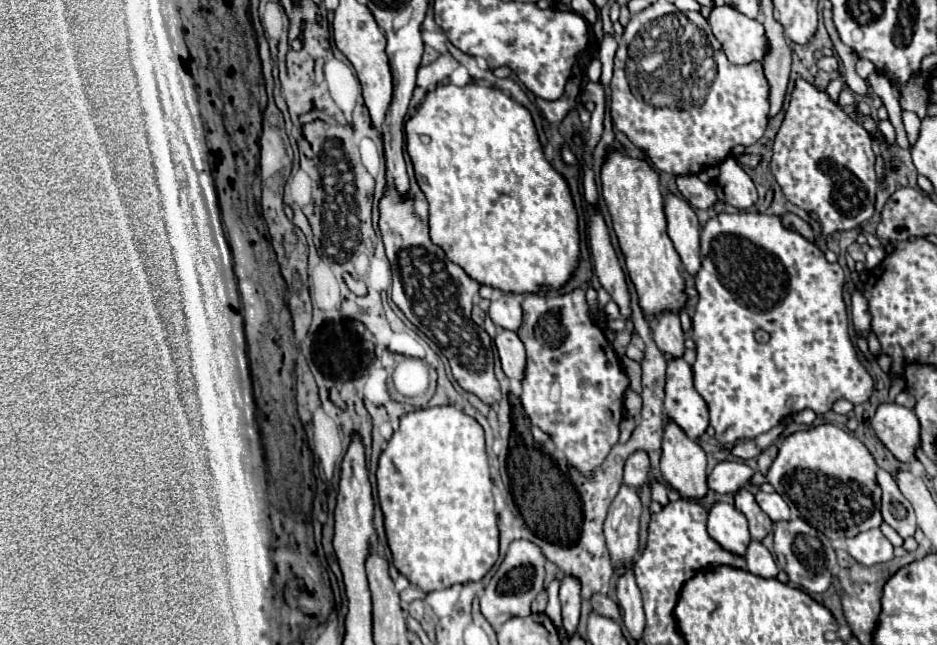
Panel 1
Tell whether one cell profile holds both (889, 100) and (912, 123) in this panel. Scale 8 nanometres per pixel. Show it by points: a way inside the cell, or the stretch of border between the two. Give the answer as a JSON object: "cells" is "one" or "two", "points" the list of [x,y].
{"cells":"two","points":[[903,110],[902,120],[910,143],[910,148]]}

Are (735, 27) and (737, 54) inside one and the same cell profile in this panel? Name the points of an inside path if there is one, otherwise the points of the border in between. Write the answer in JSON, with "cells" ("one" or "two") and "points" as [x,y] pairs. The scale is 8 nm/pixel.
{"cells":"one","points":[[742,42]]}

